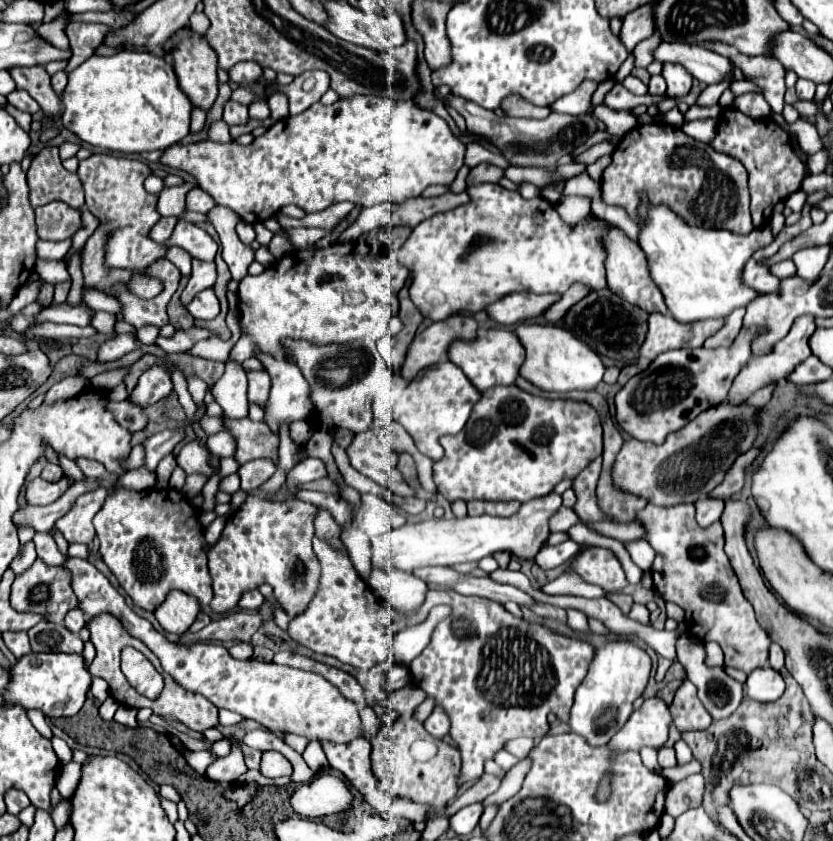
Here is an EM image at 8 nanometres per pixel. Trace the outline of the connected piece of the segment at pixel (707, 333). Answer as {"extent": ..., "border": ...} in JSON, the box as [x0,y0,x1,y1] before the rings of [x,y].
{"extent":[641,313,725,359],"border":[[[651,313],[649,317],[649,333],[641,347],[641,355],[647,359],[655,359],[657,355],[669,351],[669,349],[681,349],[681,347],[701,347],[703,341],[715,334],[725,325],[724,318],[695,323],[679,323],[671,315],[663,313]]]}

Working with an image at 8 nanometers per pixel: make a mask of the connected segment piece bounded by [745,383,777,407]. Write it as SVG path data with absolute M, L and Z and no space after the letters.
M772 383L771 385L759 389L749 397L749 399L745 402L746 405L760 407L765 405L772 397L773 391L776 388L777 384Z

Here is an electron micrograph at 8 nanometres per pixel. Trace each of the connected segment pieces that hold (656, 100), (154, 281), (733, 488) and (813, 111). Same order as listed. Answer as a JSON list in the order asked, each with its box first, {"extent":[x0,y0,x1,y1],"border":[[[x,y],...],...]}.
[{"extent":[605,83,663,109],"border":[[[617,83],[613,87],[613,91],[605,97],[605,103],[613,109],[633,109],[637,105],[659,105],[663,99],[661,97],[653,97],[653,95],[643,95],[643,97],[637,97],[633,93],[629,93],[621,83]]]},{"extent":[125,273,163,299],"border":[[[143,273],[133,275],[125,287],[127,287],[129,293],[133,293],[133,295],[137,295],[141,299],[153,299],[163,291],[163,283],[157,277],[143,275]]]},{"extent":[709,449,757,499],"border":[[[749,449],[747,453],[743,453],[735,463],[733,467],[725,473],[725,479],[709,493],[709,497],[715,497],[715,499],[729,499],[733,493],[741,491],[743,483],[745,483],[745,475],[747,475],[747,469],[751,465],[751,461],[757,457],[757,449]]]},{"extent":[793,101,817,119],"border":[[[797,101],[793,107],[795,107],[795,109],[799,111],[799,115],[805,117],[805,119],[817,115],[817,105],[815,105],[813,101]]]}]

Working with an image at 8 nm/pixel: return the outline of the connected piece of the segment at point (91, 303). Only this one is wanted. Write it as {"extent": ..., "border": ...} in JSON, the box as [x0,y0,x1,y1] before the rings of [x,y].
{"extent":[83,288,121,315],"border":[[[83,288],[83,301],[93,310],[101,310],[114,315],[121,312],[121,303],[112,296],[107,296],[105,293],[96,289]]]}

